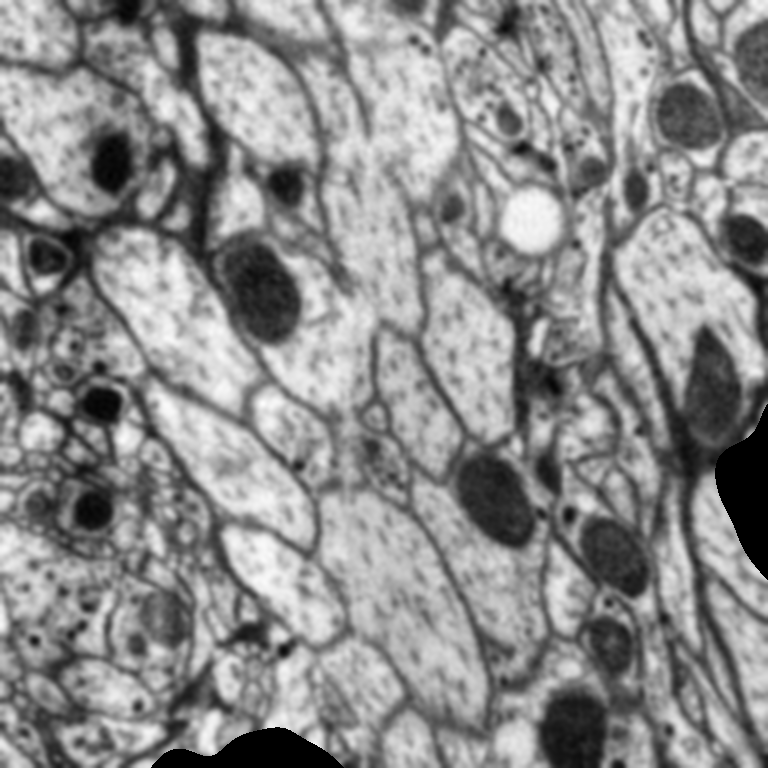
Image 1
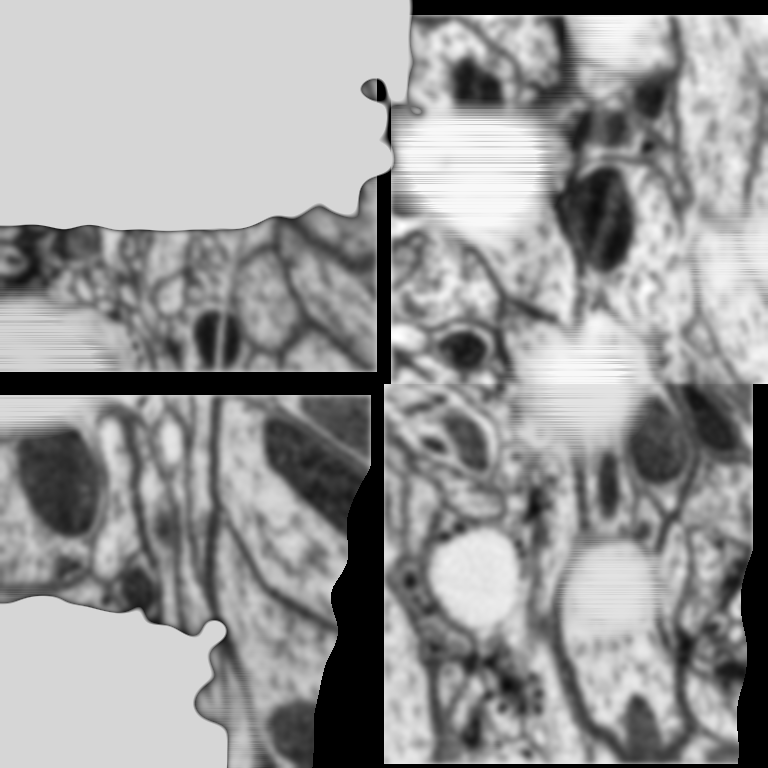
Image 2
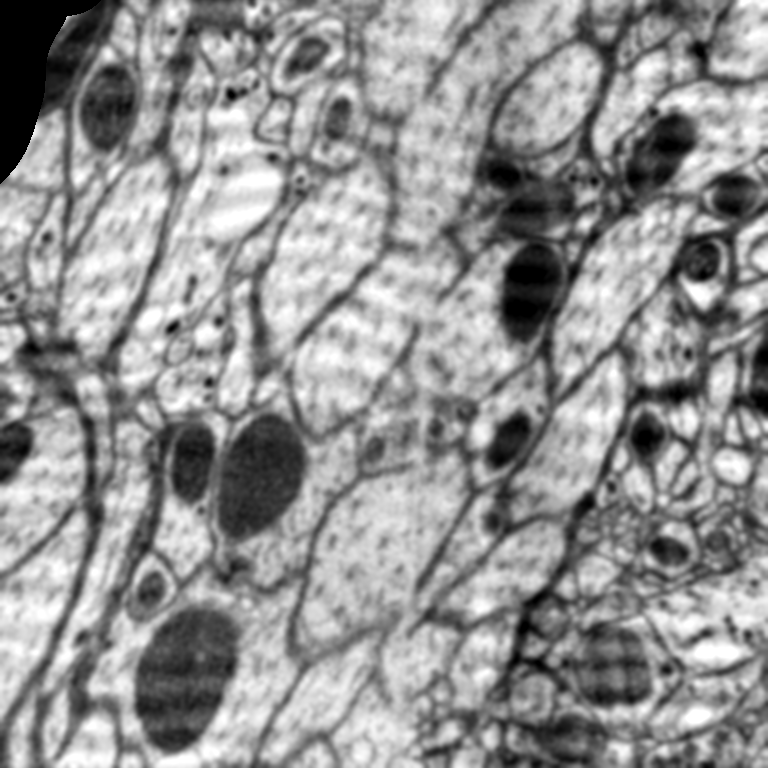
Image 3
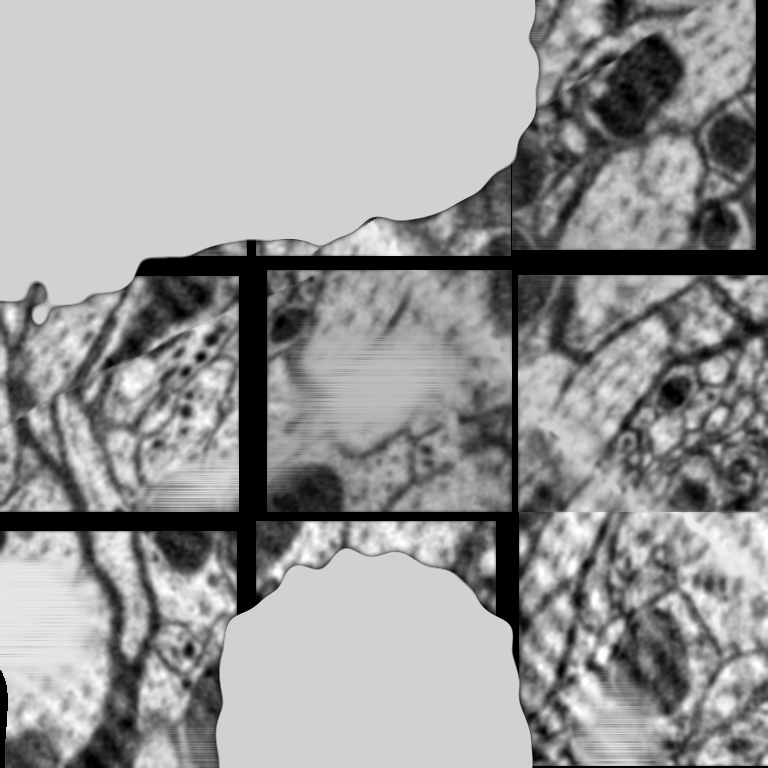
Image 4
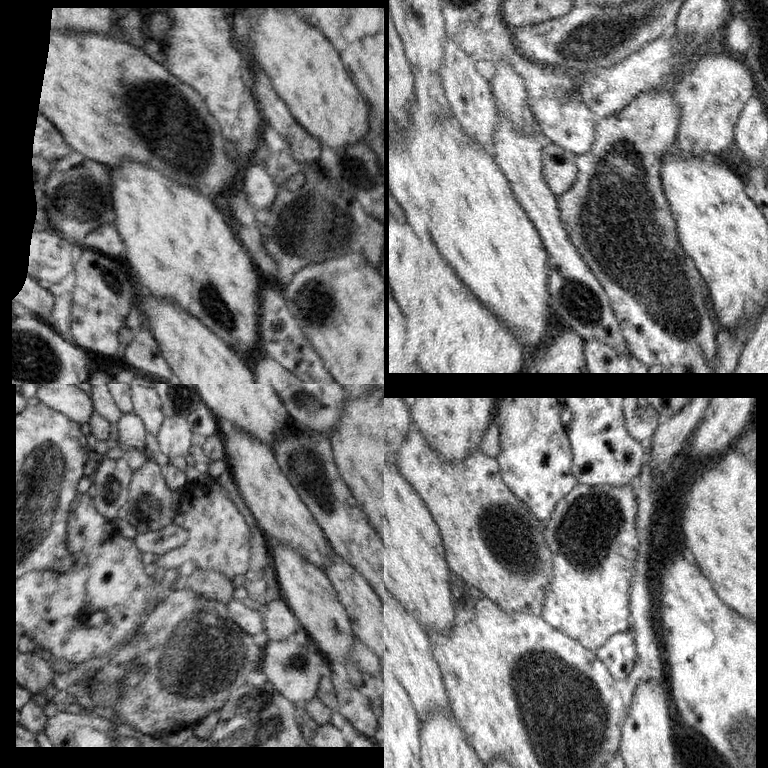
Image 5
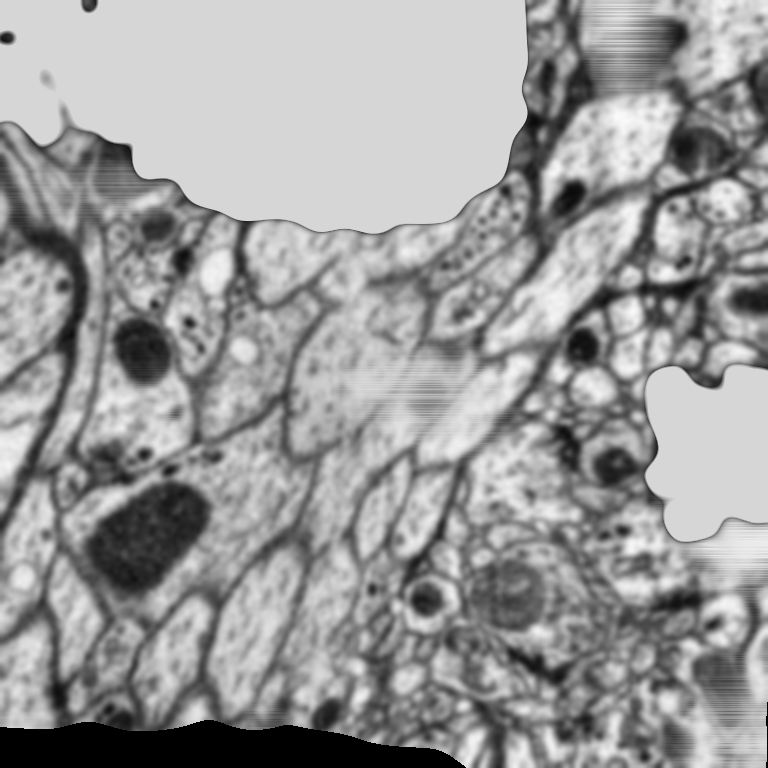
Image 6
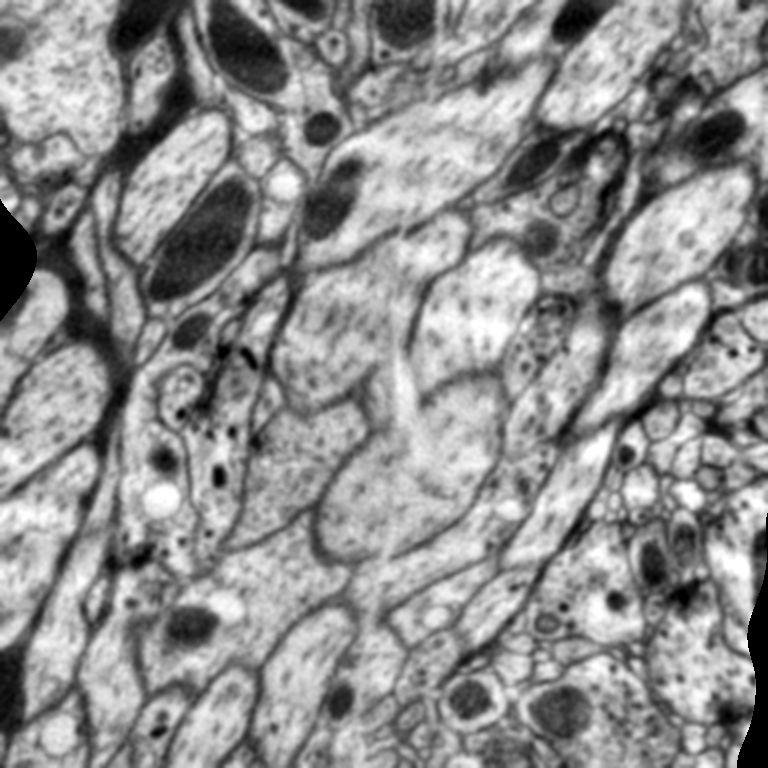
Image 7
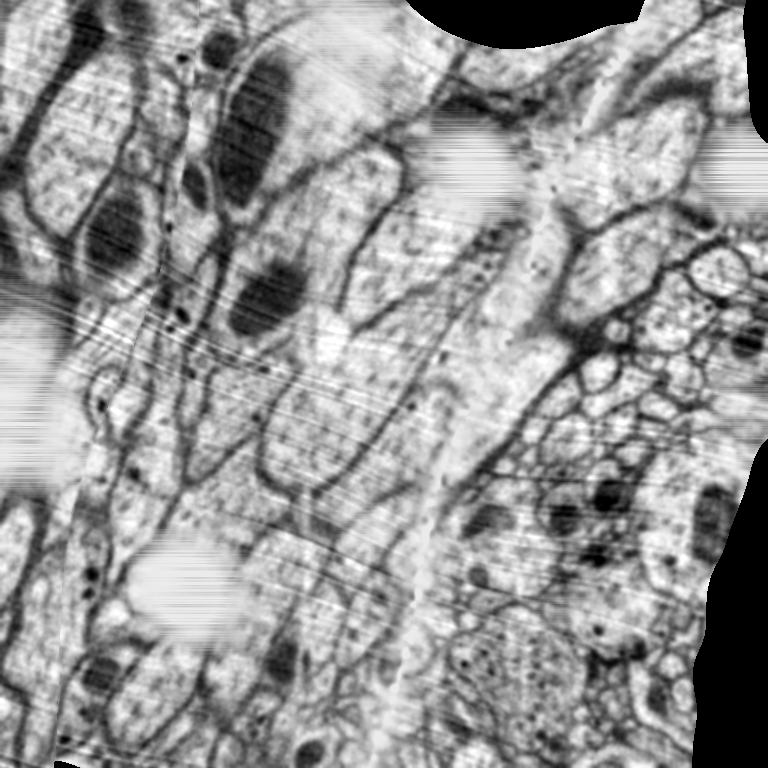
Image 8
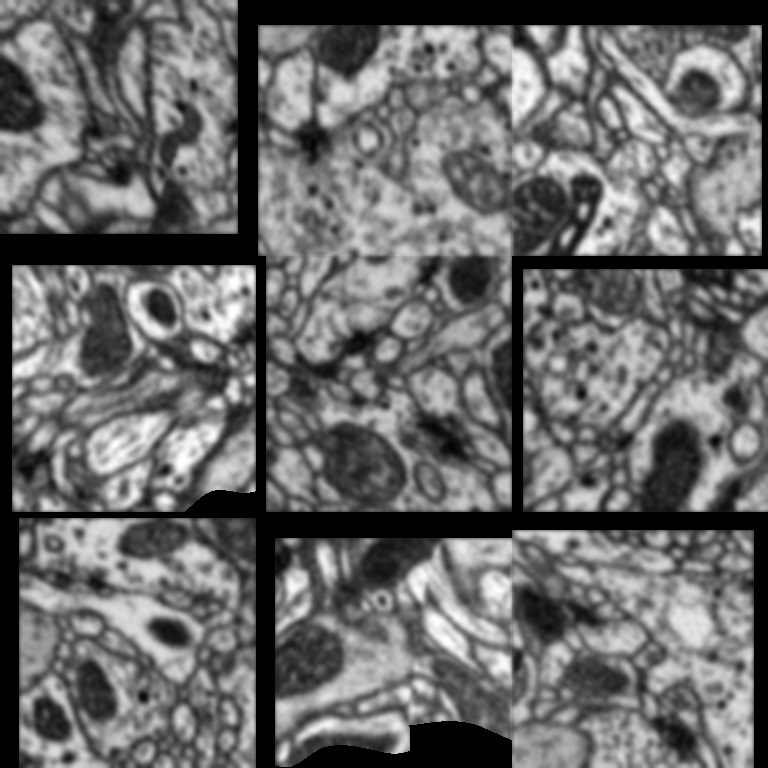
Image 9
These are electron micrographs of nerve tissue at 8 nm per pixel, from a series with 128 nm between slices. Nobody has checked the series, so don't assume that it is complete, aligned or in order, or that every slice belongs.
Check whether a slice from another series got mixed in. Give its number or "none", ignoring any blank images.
9

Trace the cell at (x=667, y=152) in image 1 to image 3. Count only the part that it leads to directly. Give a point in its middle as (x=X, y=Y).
(x=83, y=208)

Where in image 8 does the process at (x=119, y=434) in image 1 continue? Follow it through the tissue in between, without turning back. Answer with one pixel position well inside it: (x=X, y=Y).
(x=568, y=440)

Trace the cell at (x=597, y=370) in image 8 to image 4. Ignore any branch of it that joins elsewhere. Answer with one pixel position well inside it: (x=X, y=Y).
(x=716, y=371)

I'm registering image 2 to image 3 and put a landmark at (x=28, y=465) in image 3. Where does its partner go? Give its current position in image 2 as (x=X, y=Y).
(x=263, y=453)

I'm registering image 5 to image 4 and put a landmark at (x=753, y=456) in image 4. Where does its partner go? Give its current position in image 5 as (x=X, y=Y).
(x=99, y=474)

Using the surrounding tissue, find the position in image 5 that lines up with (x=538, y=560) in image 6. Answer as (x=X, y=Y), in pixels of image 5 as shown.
(x=180, y=614)

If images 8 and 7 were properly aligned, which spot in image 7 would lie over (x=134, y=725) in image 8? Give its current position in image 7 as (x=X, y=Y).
(x=200, y=742)

